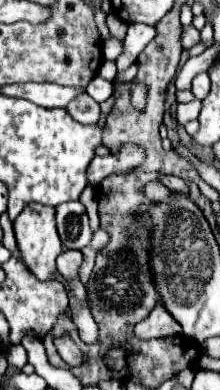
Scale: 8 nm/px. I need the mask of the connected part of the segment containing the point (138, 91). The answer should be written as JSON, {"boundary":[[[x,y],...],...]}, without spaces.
{"boundary":[[[136,85],[132,87],[132,103],[138,110],[142,110],[146,104],[146,87],[144,85]]]}

